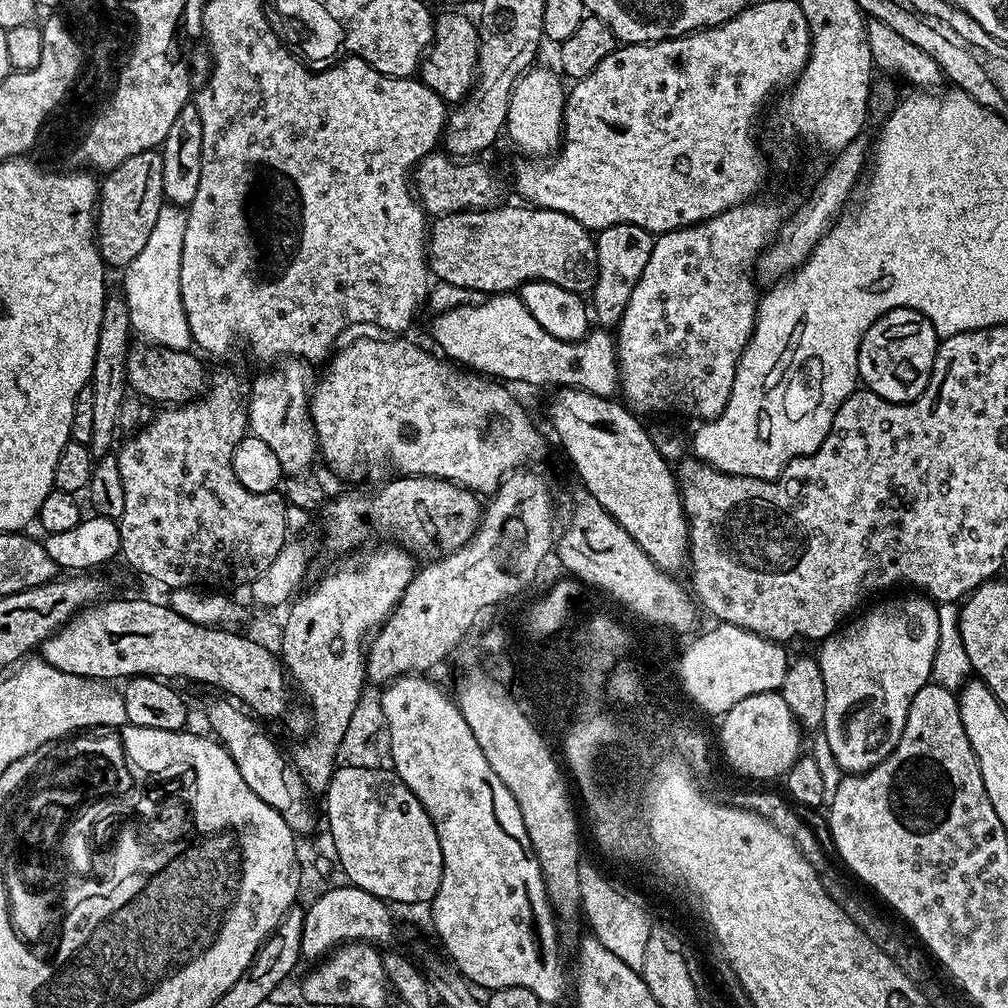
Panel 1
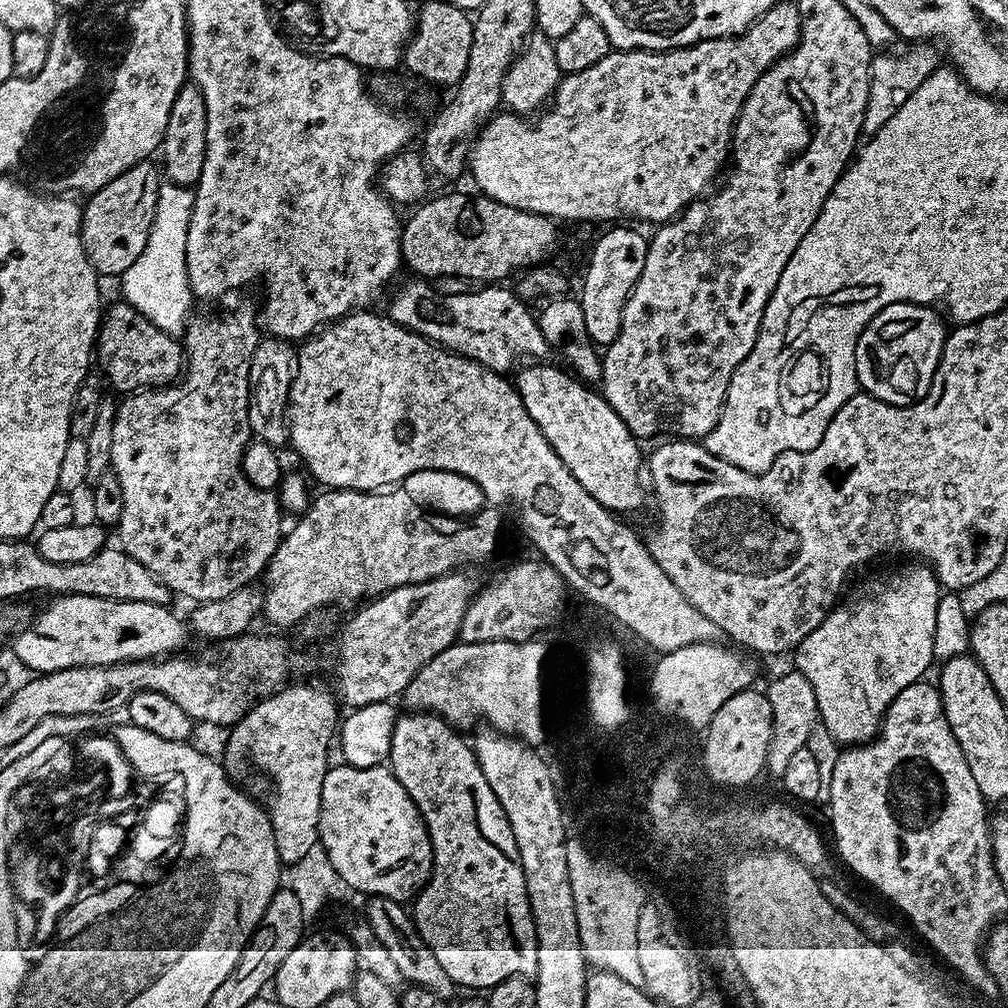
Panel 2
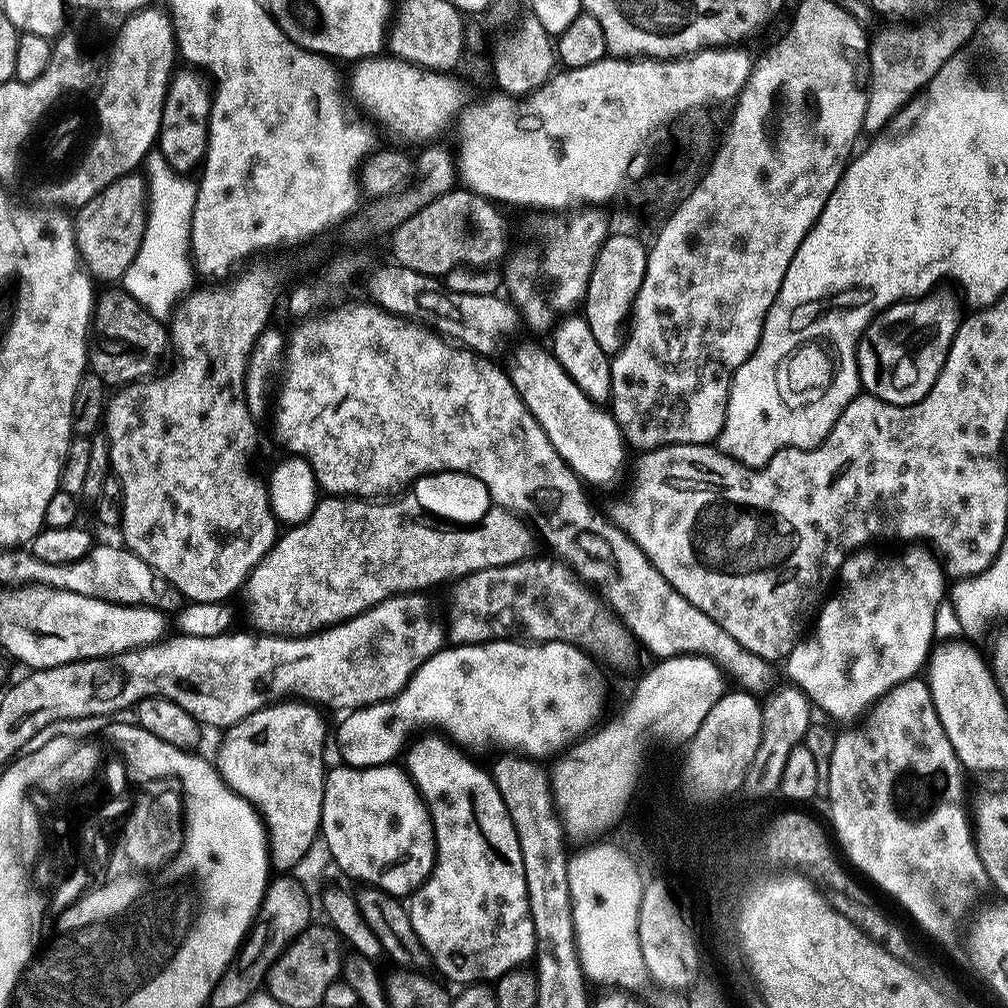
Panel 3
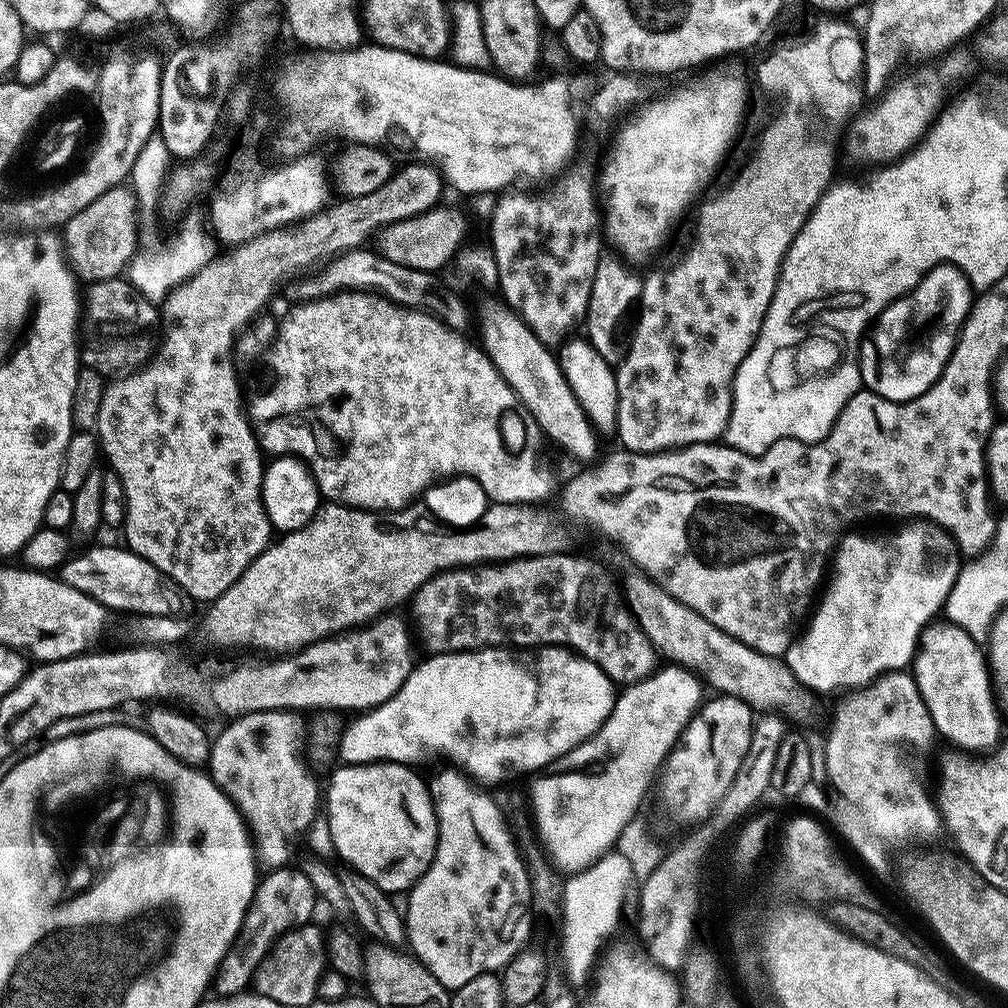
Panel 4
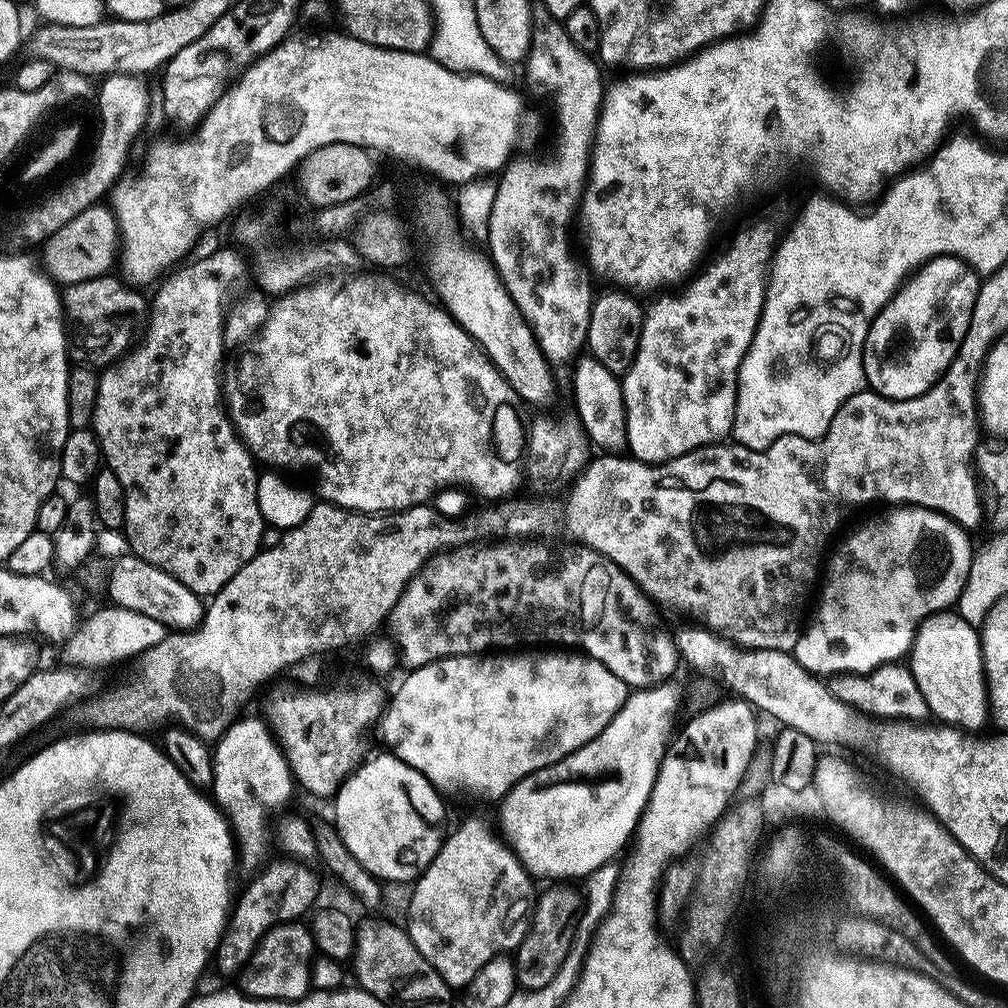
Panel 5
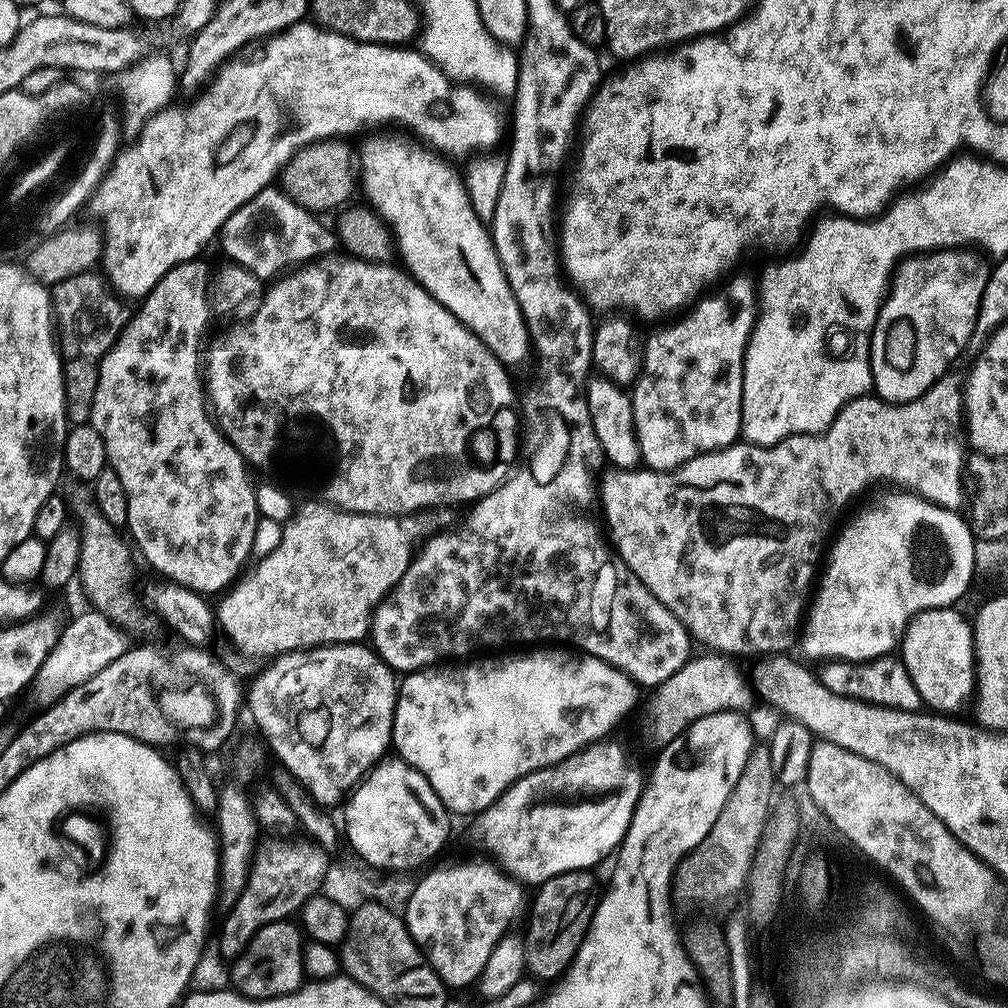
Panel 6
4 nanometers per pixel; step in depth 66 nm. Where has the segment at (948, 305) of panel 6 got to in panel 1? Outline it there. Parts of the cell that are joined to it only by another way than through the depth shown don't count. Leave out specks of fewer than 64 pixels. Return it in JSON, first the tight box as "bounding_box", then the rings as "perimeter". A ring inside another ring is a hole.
{"bounding_box":[858,308,937,404],"perimeter":[[[913,308],[890,310],[884,316],[879,316],[870,326],[870,330],[866,330],[866,334],[862,338],[858,354],[859,379],[867,391],[886,398],[890,403],[909,404],[911,400],[918,399],[922,390],[926,390],[934,366],[937,347],[936,327],[922,313],[915,312]]]}

